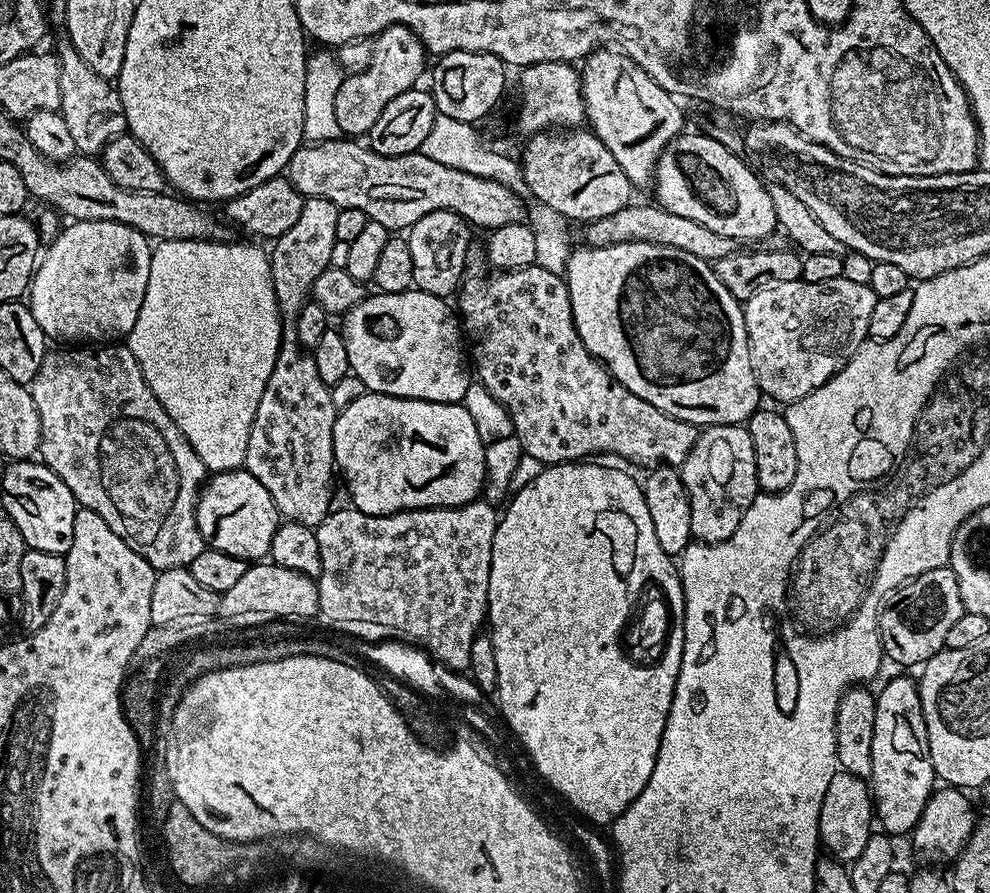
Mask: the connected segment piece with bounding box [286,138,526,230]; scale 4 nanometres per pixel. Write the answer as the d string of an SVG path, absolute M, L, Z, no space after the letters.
M352 138L305 143L296 151L294 158L290 158L286 178L304 197L326 198L339 209L362 210L362 214L366 214L369 220L378 222L389 230L407 230L414 222L418 222L418 218L426 218L426 214L434 214L438 210L456 212L469 225L485 230L510 226L512 222L523 221L526 216L526 204L524 208L520 201L523 200L521 193L502 186L502 182L478 178L474 174L466 174L466 170L442 166L442 162L426 158L423 151L401 156L383 156Z

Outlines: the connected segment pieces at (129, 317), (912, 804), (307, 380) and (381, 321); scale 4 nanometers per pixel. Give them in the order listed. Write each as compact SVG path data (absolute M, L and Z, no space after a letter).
M73 220L65 223L60 231L51 239L52 244L43 249L32 274L31 285L26 293L26 303L34 314L34 322L42 326L45 337L49 341L71 342L76 346L95 346L97 344L111 344L123 341L134 330L134 322L138 322L138 310L142 310L142 298L146 298L146 282L150 282L150 258L152 257L153 245L148 237L143 236L138 230L130 226L122 226L122 222L86 222L85 220Z
M896 676L881 692L875 693L874 766L870 791L874 816L885 833L893 838L907 837L915 828L922 810L931 798L938 777L928 760L926 722L920 705L920 690L915 679Z
M285 327L282 340L270 382L266 382L262 402L258 402L258 414L254 414L254 422L250 426L244 468L254 474L262 486L266 486L266 491L270 498L274 498L274 506L284 520L293 520L314 530L334 508L332 475L335 477L338 472L334 458L334 422L338 410L334 406L331 387L322 382L318 366L314 366L311 351L296 343L295 327Z
M419 290L377 291L375 295L365 295L364 300L358 302L358 306L354 306L342 317L346 354L350 354L351 375L362 378L362 382L370 392L400 396L403 400L461 403L466 390L474 383L474 380L470 375L466 348L462 343L462 324L453 305L451 308L445 297L426 294Z

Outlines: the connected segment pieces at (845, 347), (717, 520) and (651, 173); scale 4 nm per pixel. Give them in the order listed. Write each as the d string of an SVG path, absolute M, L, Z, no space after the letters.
M847 275L838 278L830 278L830 282L806 282L805 280L795 280L794 282L778 282L778 286L766 286L766 290L758 290L754 298L743 301L744 321L746 322L746 334L748 335L748 345L750 346L750 362L754 366L754 378L758 378L758 386L765 397L772 400L781 400L784 406L793 404L796 400L806 398L818 386L822 386L831 376L844 369L848 365L848 360L855 354L865 340L869 339L868 327L870 326L870 314L874 310L874 302L878 297L874 290L863 279L848 280Z
M713 424L705 427L697 435L694 450L690 450L686 462L680 465L678 471L686 486L686 494L690 498L690 530L693 541L717 544L728 540L730 534L738 530L738 522L742 522L742 514L746 514L746 510L758 494L754 442L750 442L747 427L744 424Z
M612 46L598 48L584 57L582 87L587 127L596 133L606 150L614 154L618 166L626 170L626 178L630 178L633 189L640 190L647 184L649 187L656 175L656 163L662 150L685 131L681 101L658 86L638 62Z

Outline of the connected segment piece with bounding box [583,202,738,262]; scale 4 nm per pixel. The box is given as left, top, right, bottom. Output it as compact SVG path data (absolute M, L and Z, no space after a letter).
M633 202L628 207L618 210L618 214L610 214L610 218L598 218L587 225L583 243L597 248L610 246L618 242L654 242L658 246L674 246L674 250L686 250L686 254L694 254L694 258L706 261L726 260L732 252L737 251L737 241L726 238L726 234L718 234L707 226L698 226L691 218L681 218L679 214L670 214L665 208L655 203L639 204Z

